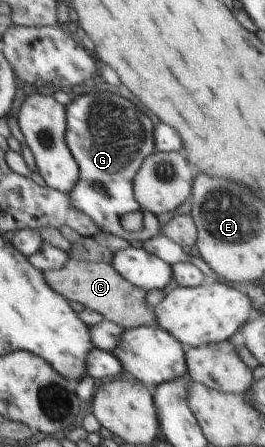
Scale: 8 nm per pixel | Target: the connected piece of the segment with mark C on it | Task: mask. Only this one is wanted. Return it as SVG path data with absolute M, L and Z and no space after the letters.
M69 257L61 268L45 271L44 277L47 284L68 301L82 304L85 310L94 310L124 329L158 326L153 307L145 301L146 290L125 280L110 263L85 263Z

